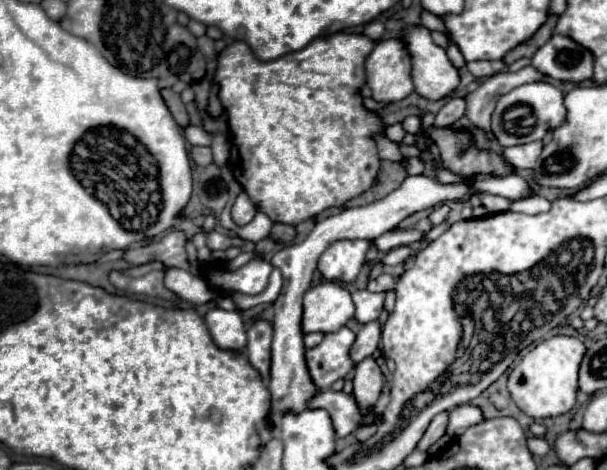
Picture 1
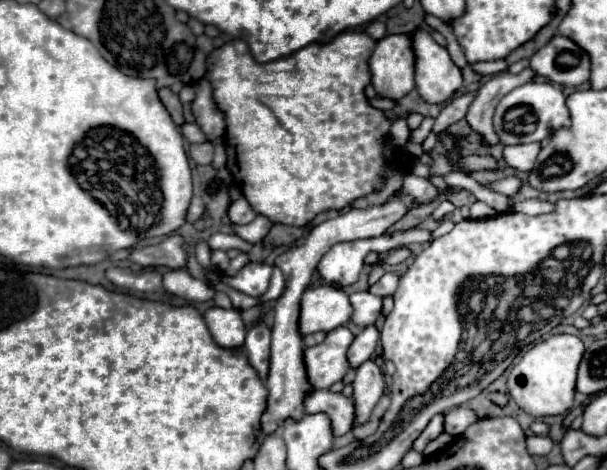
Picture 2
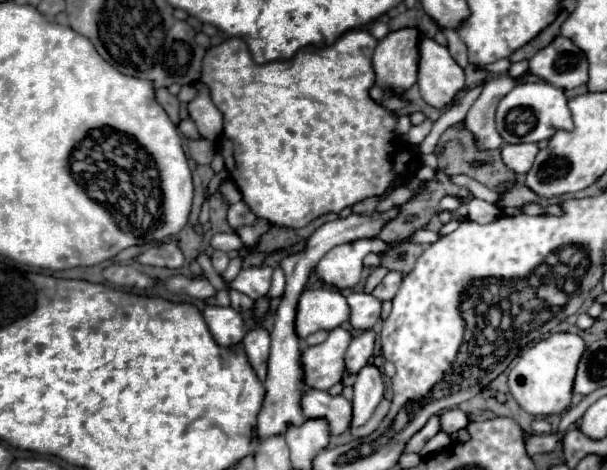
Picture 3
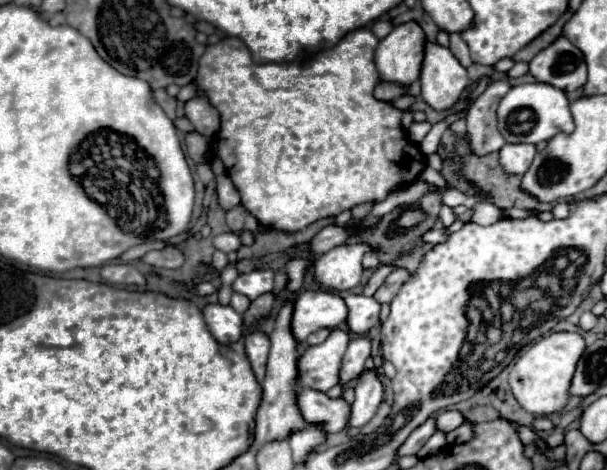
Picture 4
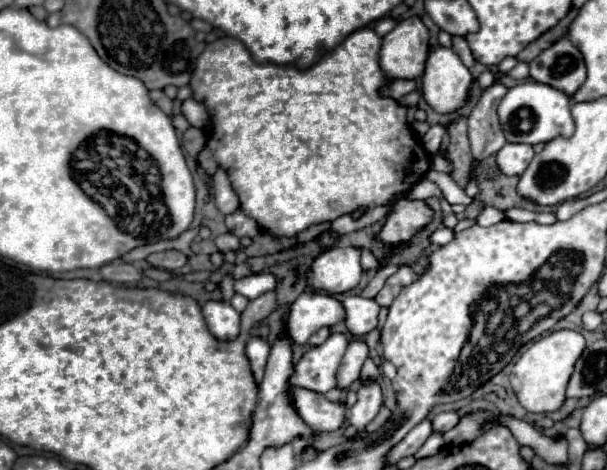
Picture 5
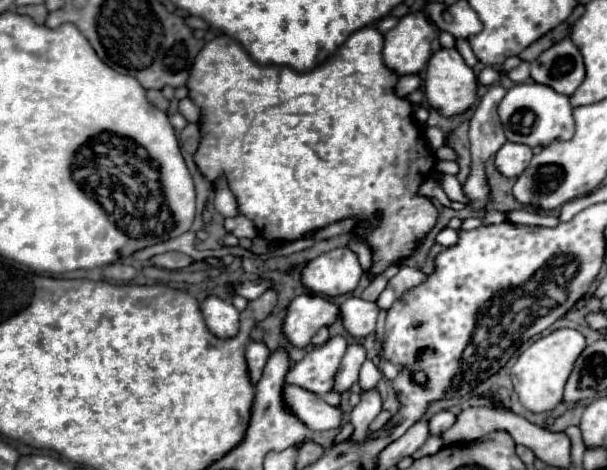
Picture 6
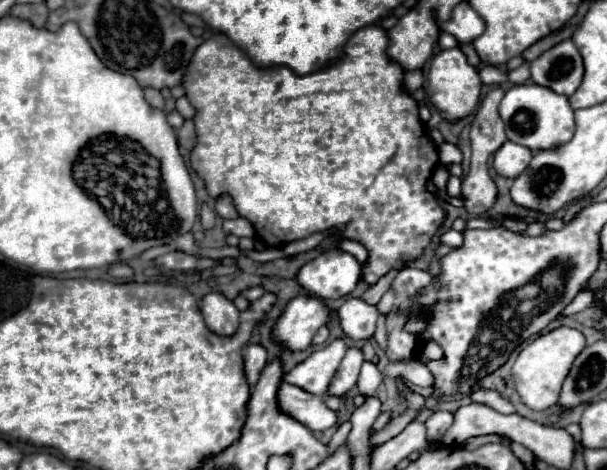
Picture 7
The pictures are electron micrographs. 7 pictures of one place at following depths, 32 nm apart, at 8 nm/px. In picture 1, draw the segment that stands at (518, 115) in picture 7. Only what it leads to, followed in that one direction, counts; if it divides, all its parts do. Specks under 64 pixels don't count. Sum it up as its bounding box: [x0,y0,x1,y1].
[492,82,566,148]

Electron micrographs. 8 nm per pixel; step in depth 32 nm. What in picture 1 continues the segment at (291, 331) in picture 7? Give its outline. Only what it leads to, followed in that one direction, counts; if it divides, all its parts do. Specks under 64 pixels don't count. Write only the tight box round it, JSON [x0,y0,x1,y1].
[302,282,354,332]

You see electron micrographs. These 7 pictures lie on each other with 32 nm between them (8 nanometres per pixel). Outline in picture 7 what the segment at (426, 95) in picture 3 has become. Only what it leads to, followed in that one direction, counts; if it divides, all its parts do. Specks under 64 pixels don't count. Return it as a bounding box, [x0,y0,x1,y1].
[426,46,482,122]

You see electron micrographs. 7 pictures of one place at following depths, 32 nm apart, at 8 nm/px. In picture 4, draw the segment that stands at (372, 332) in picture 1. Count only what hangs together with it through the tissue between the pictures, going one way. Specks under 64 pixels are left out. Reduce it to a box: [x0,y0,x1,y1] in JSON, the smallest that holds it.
[340,336,370,386]

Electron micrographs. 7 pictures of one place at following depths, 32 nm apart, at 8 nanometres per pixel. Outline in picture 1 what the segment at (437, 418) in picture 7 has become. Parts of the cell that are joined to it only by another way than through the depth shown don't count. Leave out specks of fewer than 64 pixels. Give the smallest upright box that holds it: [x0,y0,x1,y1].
[446,404,482,438]

